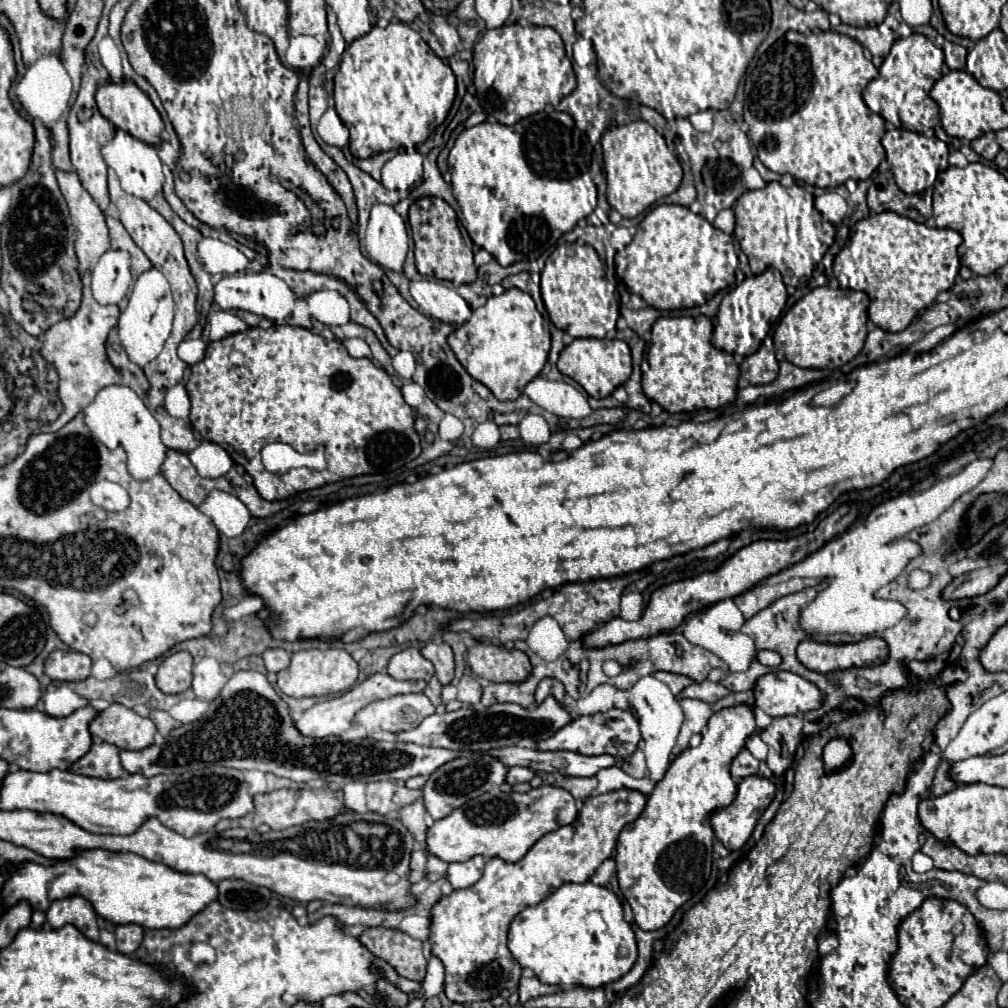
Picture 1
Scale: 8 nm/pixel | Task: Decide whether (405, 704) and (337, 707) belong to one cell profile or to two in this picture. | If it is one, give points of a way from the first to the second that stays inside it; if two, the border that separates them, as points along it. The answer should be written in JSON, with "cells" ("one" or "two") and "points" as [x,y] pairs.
{"cells":"two","points":[[352,724],[354,716],[363,707],[375,701],[396,697],[397,695],[423,693]]}

